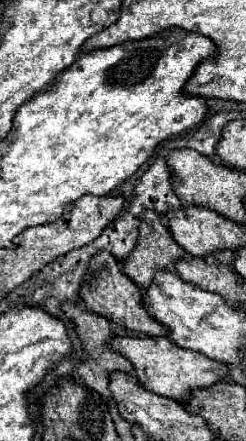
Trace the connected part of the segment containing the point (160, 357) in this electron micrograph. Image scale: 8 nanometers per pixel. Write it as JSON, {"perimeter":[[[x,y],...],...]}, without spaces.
{"perimeter":[[[114,336],[110,342],[114,352],[120,352],[132,368],[142,386],[146,386],[150,392],[156,392],[160,396],[174,398],[178,402],[188,400],[190,392],[202,386],[212,386],[220,378],[228,374],[228,366],[216,360],[210,360],[202,356],[200,352],[192,352],[186,348],[176,346],[170,338],[158,336],[158,338],[130,338],[130,336]]]}

